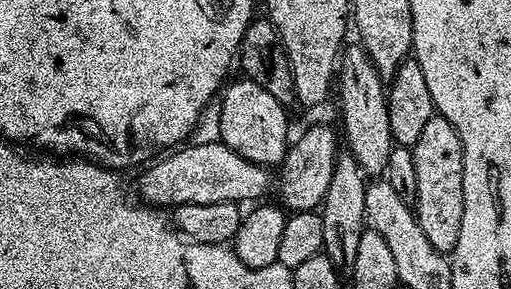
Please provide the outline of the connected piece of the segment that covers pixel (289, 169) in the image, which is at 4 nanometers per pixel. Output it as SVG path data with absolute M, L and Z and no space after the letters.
M326 124L312 125L296 140L287 147L286 157L276 172L276 192L278 188L279 196L277 199L281 207L290 212L312 212L328 194L328 185L332 182L332 174L336 170L340 140L339 137L338 140L334 137L333 130Z

